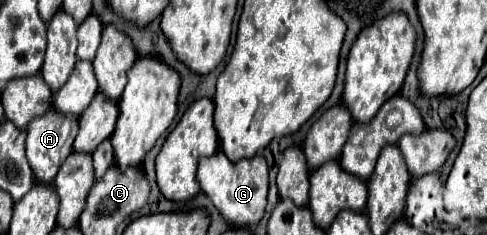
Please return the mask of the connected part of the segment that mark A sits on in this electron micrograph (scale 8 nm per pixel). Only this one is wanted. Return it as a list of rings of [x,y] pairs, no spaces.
[[[49,109],[45,115],[41,115],[39,119],[33,119],[29,123],[29,127],[27,127],[27,159],[35,173],[35,179],[39,183],[47,183],[47,185],[53,183],[57,171],[67,159],[67,155],[71,153],[75,135],[77,135],[77,117],[57,113],[55,109]]]

